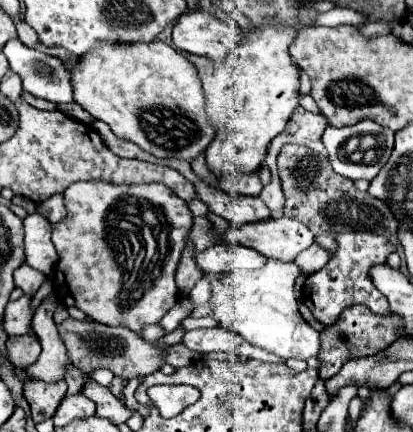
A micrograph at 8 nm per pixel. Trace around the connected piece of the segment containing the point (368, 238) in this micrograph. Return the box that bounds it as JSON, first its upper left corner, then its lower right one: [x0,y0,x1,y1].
[302,231,396,325]

